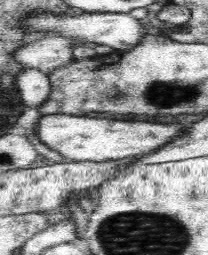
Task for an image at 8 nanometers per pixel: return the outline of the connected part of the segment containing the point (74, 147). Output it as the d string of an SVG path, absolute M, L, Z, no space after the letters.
M43 114L38 122L38 139L49 148L58 151L67 160L108 161L146 155L160 149L172 139L180 137L186 125L180 123L158 123L145 120L118 120L84 115Z

